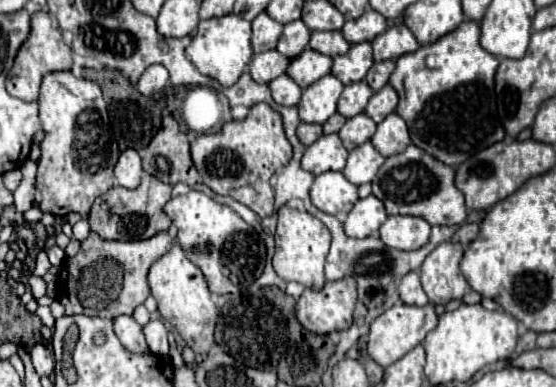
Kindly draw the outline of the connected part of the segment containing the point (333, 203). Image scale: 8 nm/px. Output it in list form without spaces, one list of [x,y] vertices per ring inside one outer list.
[[[326,171],[314,177],[310,199],[324,213],[348,213],[358,201],[358,189],[340,171]]]

